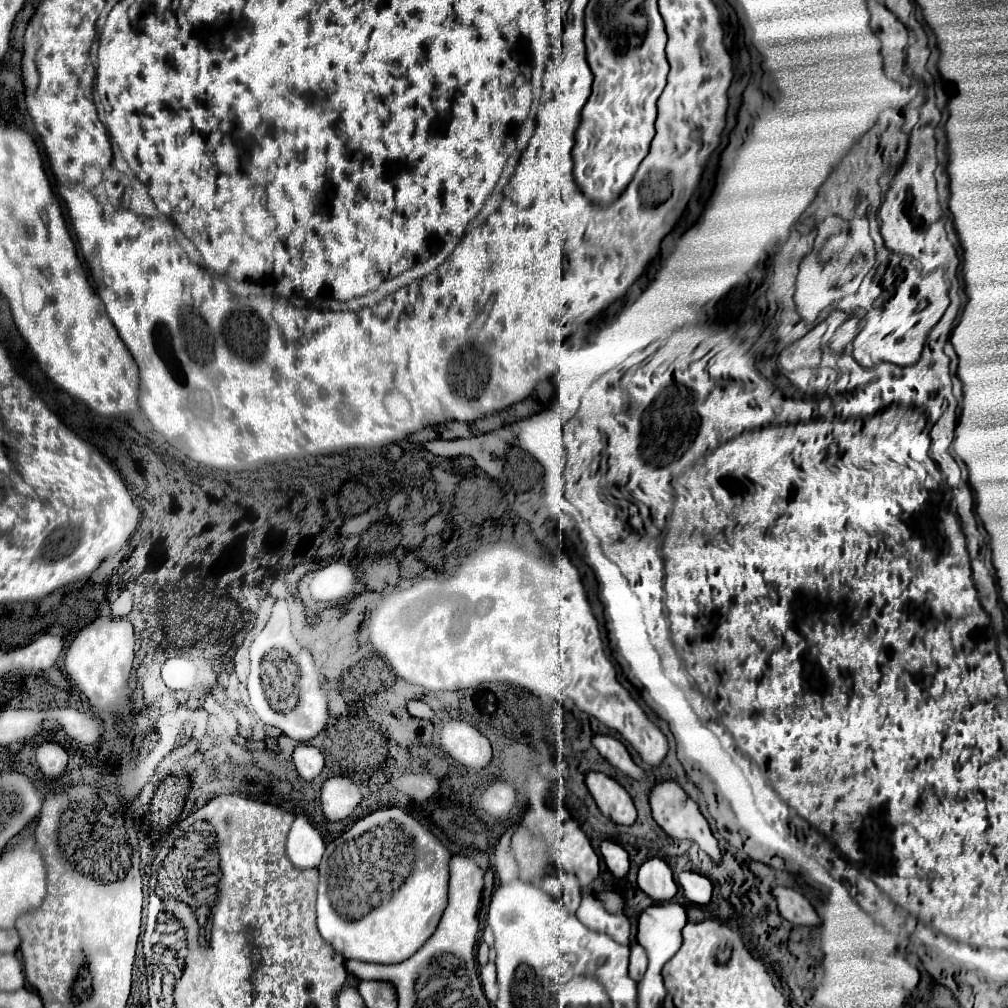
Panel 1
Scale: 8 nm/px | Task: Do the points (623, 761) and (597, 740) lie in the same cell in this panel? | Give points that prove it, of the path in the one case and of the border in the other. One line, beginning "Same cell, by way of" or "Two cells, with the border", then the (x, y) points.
Same cell, by way of (612, 743)

